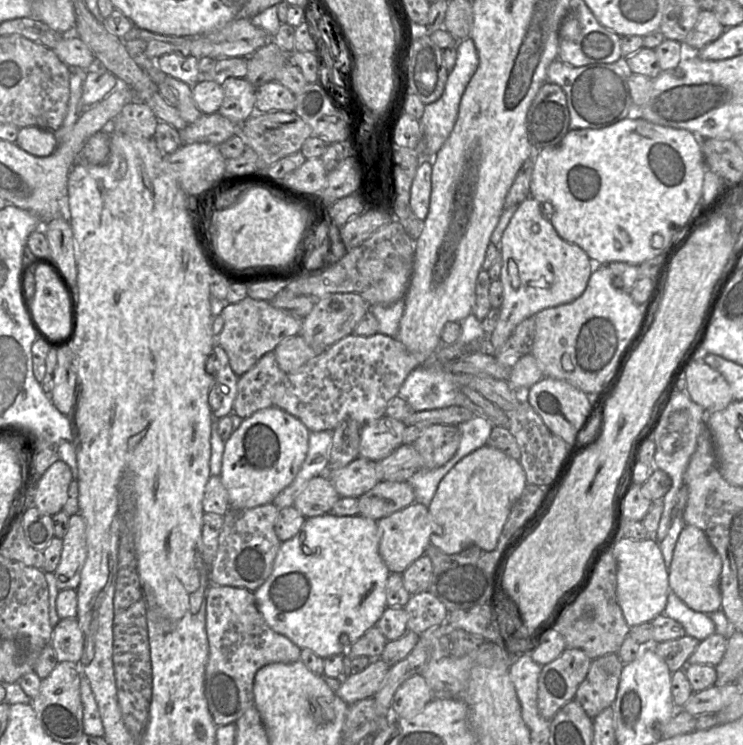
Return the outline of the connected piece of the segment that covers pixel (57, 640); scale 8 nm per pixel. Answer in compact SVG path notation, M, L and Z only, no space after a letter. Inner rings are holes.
M77 618L61 619L53 628L51 645L59 662L79 664L84 638Z

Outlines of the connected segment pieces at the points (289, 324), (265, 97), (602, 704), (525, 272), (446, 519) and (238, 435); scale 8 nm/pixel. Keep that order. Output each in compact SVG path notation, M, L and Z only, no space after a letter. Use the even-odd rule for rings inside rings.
M249 296L235 304L227 304L221 315L224 318L224 326L216 337L216 345L225 350L230 366L238 377L254 367L266 353L274 351L281 341L298 335L303 320L274 308L270 302Z
M277 81L267 82L256 89L256 112L295 112L296 95Z
M617 653L594 659L584 681L577 689L577 700L594 719L605 708L613 706L624 663Z
M531 196L523 200L517 207L500 241L502 269L500 281L503 286L503 302L500 317L494 327L488 327L488 348L492 353L499 350L512 335L516 326L528 317L534 317L539 311L570 303L585 291L590 275L602 264L588 255L578 245L563 240L552 224L546 220L539 208L539 203Z
M485 445L461 459L439 483L428 506L432 520L431 545L446 554L457 554L470 546L492 551L508 519L512 507L527 485L526 474L519 461L501 450Z
M275 406L244 419L225 442L219 474L228 492L229 508L251 509L272 503L300 470L308 452L309 432L298 418Z

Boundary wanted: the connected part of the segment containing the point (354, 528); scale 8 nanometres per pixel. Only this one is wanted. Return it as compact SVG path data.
M330 513L306 518L300 531L281 543L269 578L255 591L256 605L266 623L300 649L309 648L325 659L343 655L367 630L376 626L387 608L386 582L390 571L379 553L377 521Z

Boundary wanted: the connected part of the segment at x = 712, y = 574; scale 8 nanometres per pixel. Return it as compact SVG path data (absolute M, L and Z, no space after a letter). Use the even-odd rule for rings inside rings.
M686 525L676 543L672 564L668 568L669 586L690 609L710 614L721 610L720 577L722 559L700 528Z

